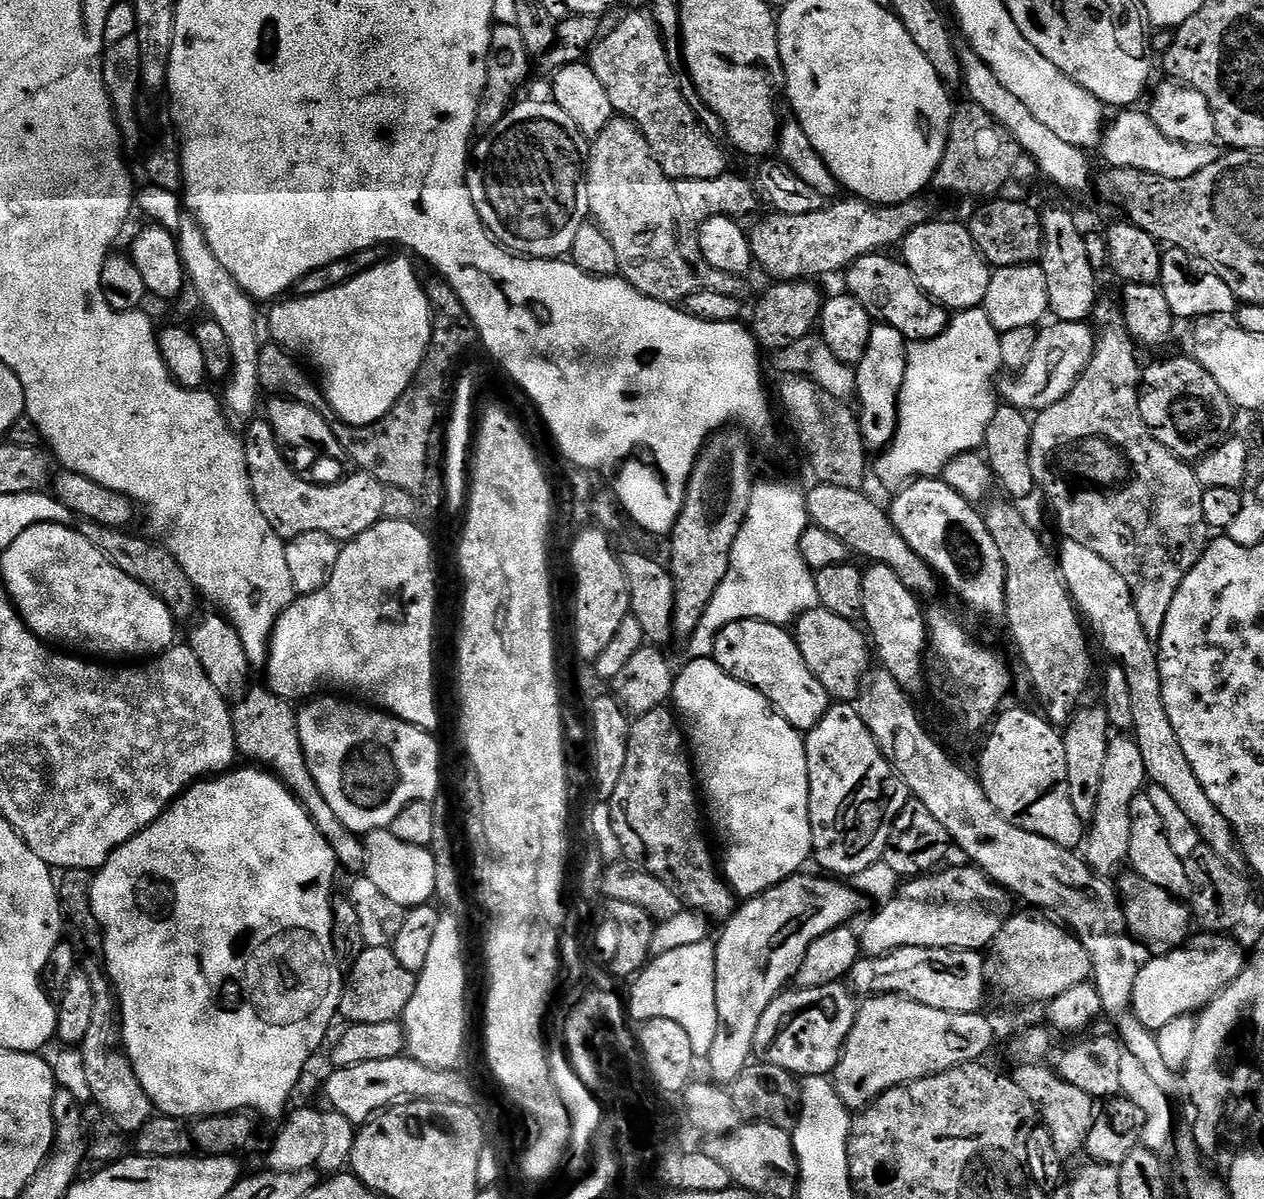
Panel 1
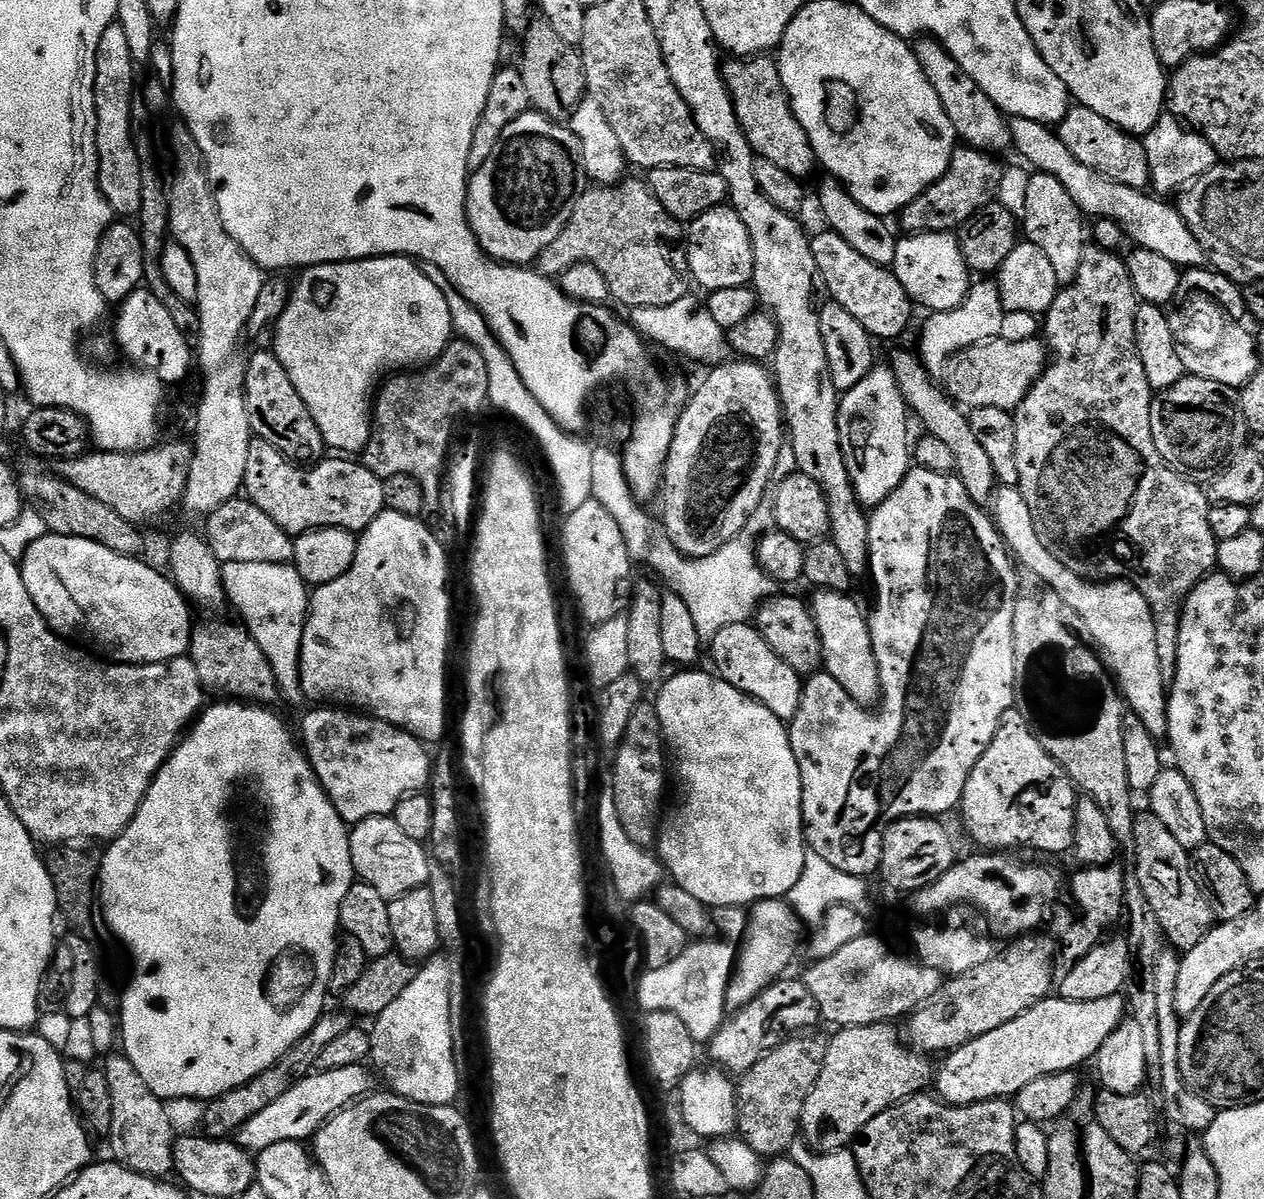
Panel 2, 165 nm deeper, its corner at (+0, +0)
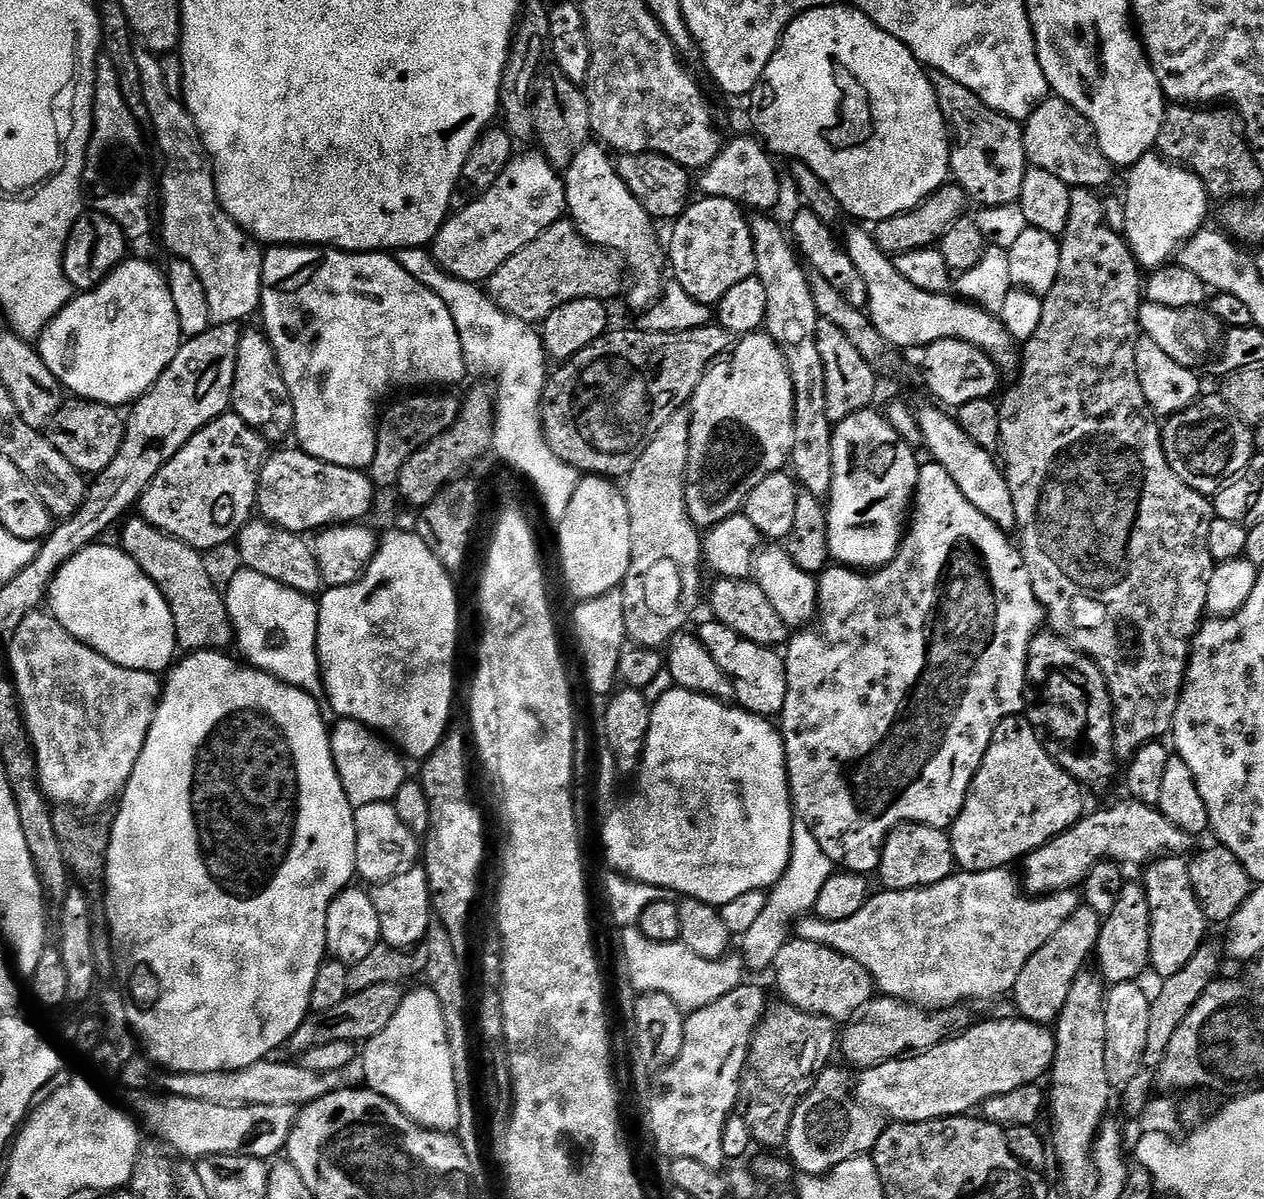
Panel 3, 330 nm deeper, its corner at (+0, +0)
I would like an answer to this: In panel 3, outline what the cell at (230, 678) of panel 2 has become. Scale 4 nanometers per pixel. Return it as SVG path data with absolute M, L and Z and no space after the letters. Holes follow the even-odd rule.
M128 518L123 521L124 533L118 540L119 547L124 549L127 556L134 558L134 562L138 562L138 566L142 566L146 578L150 578L150 582L154 582L154 586L158 586L158 590L162 590L162 598L166 598L166 602L170 606L170 614L174 614L177 645L188 654L205 650L228 650L228 647L231 649L234 644L232 619L221 589L216 589L216 584L212 581L211 574L208 573L208 564L204 561L207 560L205 553L198 548L191 548L186 542L182 542L154 526L150 526L150 522L146 522L143 518L132 519Z

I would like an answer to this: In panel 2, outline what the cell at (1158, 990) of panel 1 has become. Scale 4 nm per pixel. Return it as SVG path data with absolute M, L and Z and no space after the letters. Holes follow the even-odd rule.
M1123 995L1098 998L1094 1002L1070 1002L1059 998L1039 1000L1033 1008L1026 1010L1026 1014L1018 1014L1014 1022L1006 1022L1006 1026L998 1026L998 1030L990 1030L990 1034L982 1034L982 1038L974 1038L974 1042L966 1042L961 1048L947 1053L943 1057L944 1065L941 1068L939 1065L934 1076L935 1091L945 1104L977 1104L983 1100L1015 1097L1036 1078L1070 1072L1077 1069L1078 1064L1084 1064L1087 1060L1089 1063L1102 1042L1106 1042L1106 1038L1110 1038L1110 1034L1114 1034L1125 1019L1126 1000Z

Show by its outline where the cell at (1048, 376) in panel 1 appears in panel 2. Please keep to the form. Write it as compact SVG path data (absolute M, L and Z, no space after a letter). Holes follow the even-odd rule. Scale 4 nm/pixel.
M1043 339L984 340L957 352L948 361L946 391L957 404L971 410L982 406L998 406L998 410L1012 412L1050 363L1050 349Z

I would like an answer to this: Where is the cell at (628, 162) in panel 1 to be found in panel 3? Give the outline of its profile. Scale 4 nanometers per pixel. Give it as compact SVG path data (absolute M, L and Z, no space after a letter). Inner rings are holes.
M561 218L558 222L551 224L541 236L534 238L534 242L530 242L530 246L522 246L522 250L518 250L518 254L514 254L514 258L506 258L506 262L502 262L502 266L498 266L495 274L486 281L486 291L489 298L503 312L536 326L547 316L554 314L554 310L558 310L558 306L562 306L566 302L574 302L578 298L594 298L612 302L612 299L619 294L620 287L622 287L622 292L625 284L626 276L622 271L621 261L613 253L588 243L571 219Z

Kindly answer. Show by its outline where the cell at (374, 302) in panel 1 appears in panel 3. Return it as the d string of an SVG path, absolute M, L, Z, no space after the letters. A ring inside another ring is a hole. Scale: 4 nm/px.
M272 246L265 251L262 262L262 294L260 295L259 315L264 315L263 331L274 346L274 354L280 363L282 374L286 378L286 386L290 390L290 398L294 402L294 440L306 454L318 458L322 462L330 462L334 466L346 466L361 470L371 469L374 450L376 449L376 429L378 427L378 408L376 403L380 396L387 394L391 388L404 388L407 384L456 384L466 376L462 342L458 338L458 330L454 326L454 318L438 298L422 282L418 282L397 262L395 255L382 252L344 252L341 248L325 248L323 246Z

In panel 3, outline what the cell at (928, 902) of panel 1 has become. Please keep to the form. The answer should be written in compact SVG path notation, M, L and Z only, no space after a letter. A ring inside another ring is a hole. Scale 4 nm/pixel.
M1124 798L1121 804L1091 812L1081 816L1077 824L1058 834L1050 843L1024 857L1022 888L1027 895L1039 898L1075 889L1083 885L1086 874L1090 874L1092 867L1100 860L1109 860L1121 866L1144 866L1162 856L1180 858L1193 851L1194 837L1178 830L1160 812L1159 807Z

